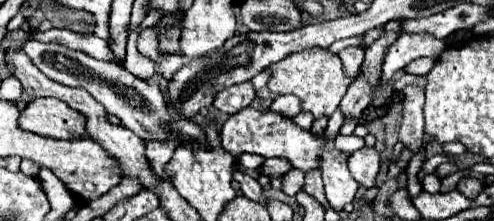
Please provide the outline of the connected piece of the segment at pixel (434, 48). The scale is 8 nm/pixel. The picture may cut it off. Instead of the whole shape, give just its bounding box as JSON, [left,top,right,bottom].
[376,32,446,92]

